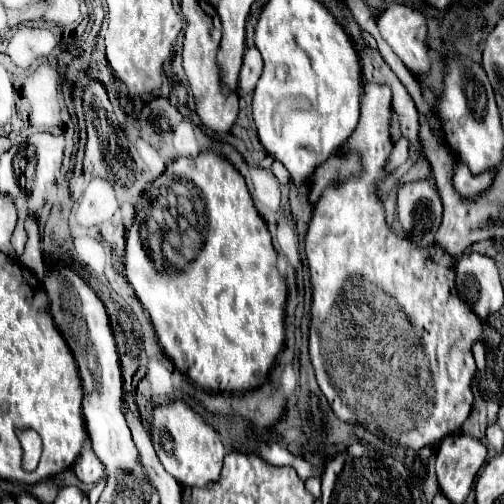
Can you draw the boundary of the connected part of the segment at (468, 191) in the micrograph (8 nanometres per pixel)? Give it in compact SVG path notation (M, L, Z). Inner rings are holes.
M455 163L453 165L453 187L461 195L461 199L477 199L481 193L485 193L495 179L495 171L485 171L481 175L473 175L465 163Z

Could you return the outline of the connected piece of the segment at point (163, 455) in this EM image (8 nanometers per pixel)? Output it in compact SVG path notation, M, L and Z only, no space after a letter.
M177 399L173 403L155 407L151 435L153 435L153 445L155 445L161 465L181 485L207 487L209 483L213 483L219 477L223 457L227 453L225 445L221 441L221 435L209 423L205 423L205 419L199 413L195 413L185 401Z

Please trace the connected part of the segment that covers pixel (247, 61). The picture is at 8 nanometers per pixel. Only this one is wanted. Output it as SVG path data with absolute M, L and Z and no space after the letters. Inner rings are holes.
M251 47L247 49L245 57L243 57L243 69L241 69L241 77L239 77L239 85L245 93L253 91L257 81L259 81L259 75L263 71L263 61L261 61L261 53L257 51L257 47Z

